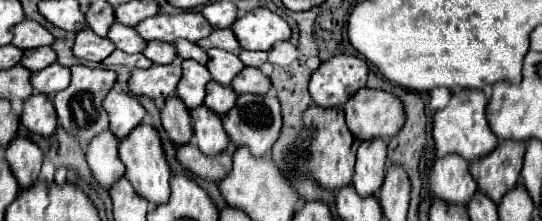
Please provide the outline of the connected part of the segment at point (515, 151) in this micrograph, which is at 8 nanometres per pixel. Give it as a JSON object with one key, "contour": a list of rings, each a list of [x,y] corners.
{"contour":[[[498,143],[498,147],[468,165],[478,191],[498,203],[506,191],[514,189],[522,171],[526,143]]]}

